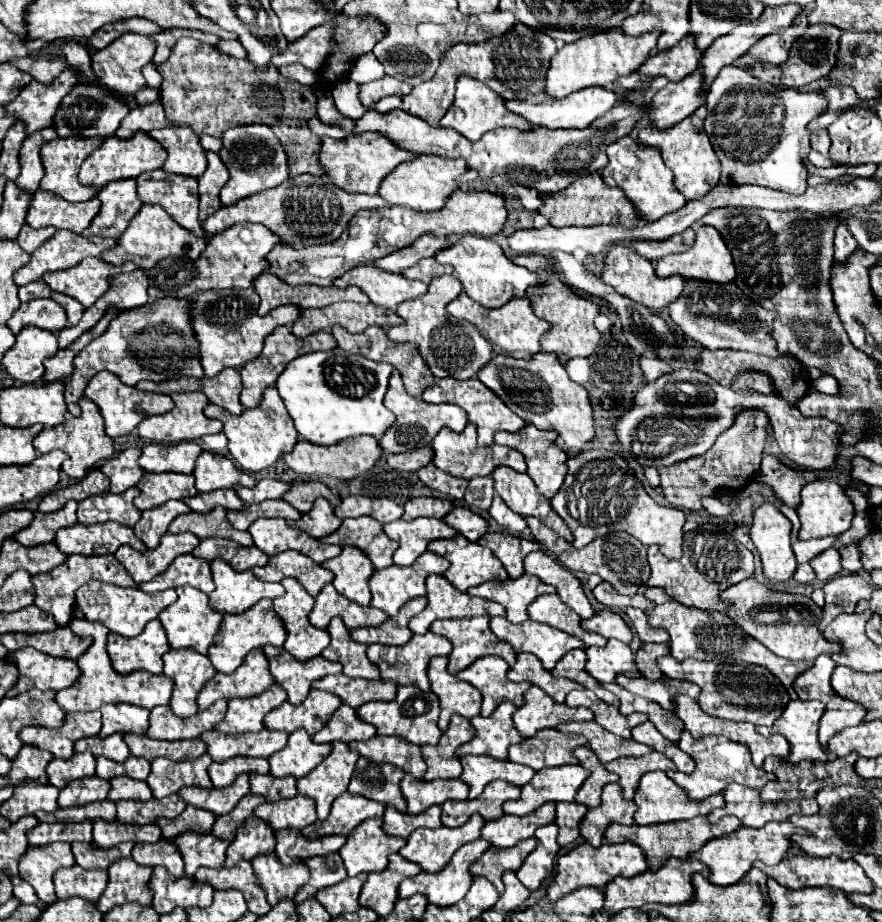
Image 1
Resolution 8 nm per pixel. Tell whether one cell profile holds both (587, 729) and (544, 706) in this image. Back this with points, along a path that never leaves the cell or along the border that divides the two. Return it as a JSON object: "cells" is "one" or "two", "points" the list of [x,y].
{"cells":"two","points":[[557,727],[559,725],[570,723],[573,721],[590,721],[595,719]]}

